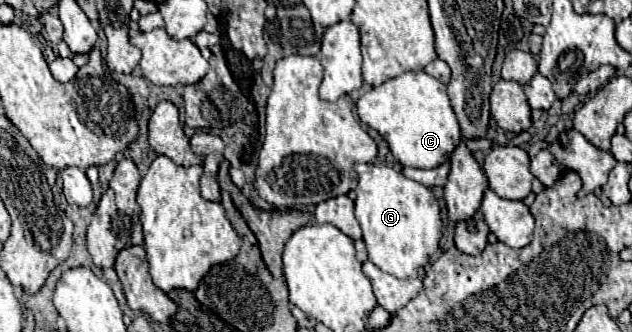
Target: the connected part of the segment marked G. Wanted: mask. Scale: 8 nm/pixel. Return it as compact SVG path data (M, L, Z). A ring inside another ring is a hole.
M358 163L354 169L358 173L356 219L364 233L368 259L398 279L416 277L418 269L438 251L442 237L438 199L428 187L404 177L388 165Z

